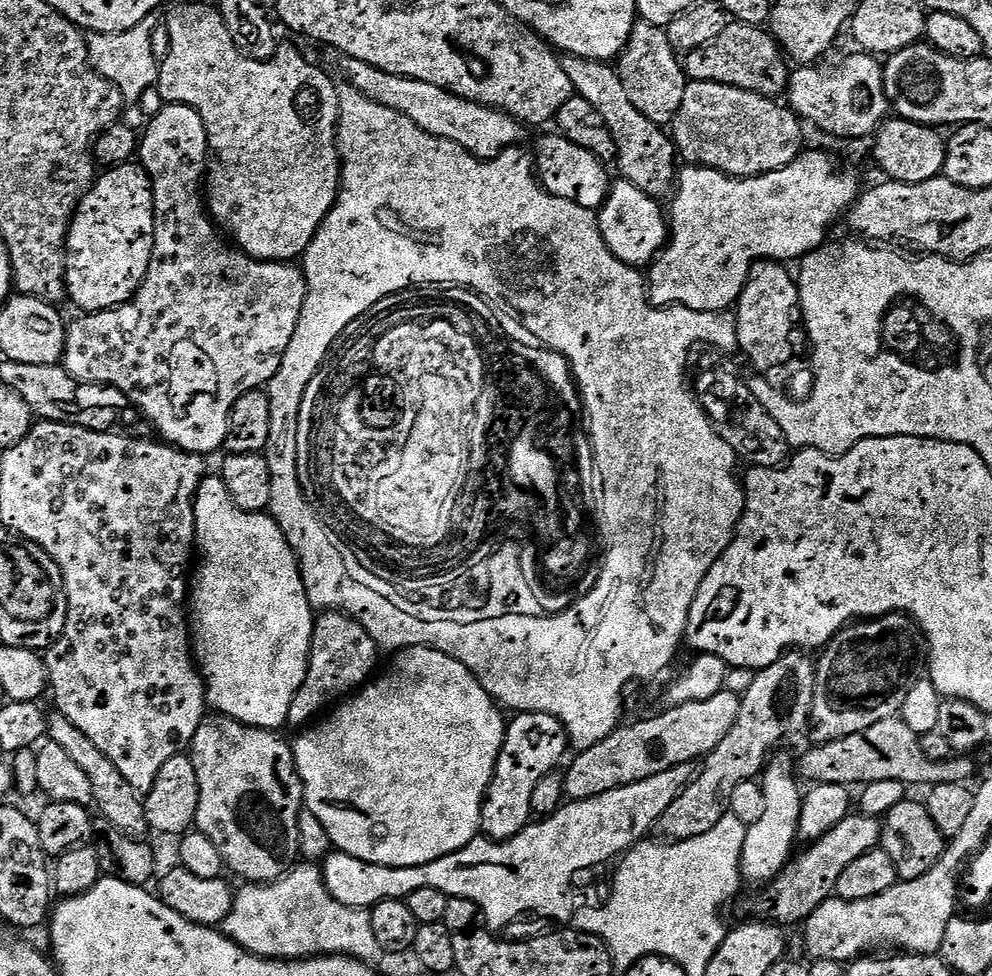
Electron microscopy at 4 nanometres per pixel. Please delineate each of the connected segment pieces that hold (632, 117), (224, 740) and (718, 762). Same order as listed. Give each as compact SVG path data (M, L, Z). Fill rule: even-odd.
M564 54L560 56L560 65L562 70L566 70L566 78L570 78L575 95L586 98L586 102L606 118L606 126L614 138L614 164L620 167L619 175L634 182L638 190L657 198L663 197L663 192L675 185L678 175L678 153L671 135L663 127L650 122L630 102L619 71L611 63Z
M208 714L194 734L190 755L198 773L195 827L218 846L225 869L237 872L241 881L253 884L270 884L291 872L301 859L300 812L302 816L304 808L304 787L292 756L292 744L267 728L251 728L229 716Z
M789 650L770 666L759 669L755 673L752 685L740 696L738 722L734 722L730 734L726 734L726 738L718 742L716 749L704 757L690 783L680 791L679 798L670 802L670 806L666 806L666 814L662 814L658 825L658 832L664 835L661 837L669 841L685 840L698 838L698 834L706 834L709 830L714 830L714 826L718 826L718 822L722 822L722 818L729 815L728 803L730 794L734 794L735 788L747 780L756 780L763 773L770 759L770 753L773 751L771 748L775 744L782 743L787 736L792 736L803 728L805 731L809 727L814 706L817 661L813 657L811 660L808 656L811 655L804 650Z

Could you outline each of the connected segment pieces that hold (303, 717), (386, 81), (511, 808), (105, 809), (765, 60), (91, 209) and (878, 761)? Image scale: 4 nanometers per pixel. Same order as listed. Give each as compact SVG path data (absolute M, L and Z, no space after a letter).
M342 612L319 613L312 626L312 649L308 655L306 678L298 694L294 694L294 702L290 702L288 724L296 727L296 730L303 729L325 710L363 688L377 671L376 655L378 649L374 638L370 638L370 634L362 630L358 621Z
M347 58L339 62L344 71L343 79L362 94L366 94L366 98L382 106L390 106L390 110L398 110L398 114L410 118L414 126L426 130L426 134L446 138L462 146L479 160L493 160L505 148L514 148L525 143L525 125L515 120L509 112L501 112L499 108L487 108L485 104L455 96L452 92L442 90L442 86L434 86L430 82L418 82L414 78L386 74L386 70L378 70L366 62Z
M522 712L507 721L504 745L480 811L480 832L487 839L509 840L528 827L533 819L530 798L534 798L534 786L561 767L560 759L569 748L564 723L548 712Z
M59 710L53 711L53 716L51 713L47 721L47 739L62 746L67 756L86 773L86 778L90 778L90 786L94 786L95 807L100 807L101 814L109 820L107 823L120 832L125 832L127 836L147 837L150 829L141 793L136 792L134 786L122 778L122 774L118 774L118 766L114 766L114 762L110 762L110 758L106 758L106 754L102 754L102 750L98 750L98 746L94 746L94 742L90 742L90 738L86 738L86 734L82 734L82 730L78 730L78 726L74 726L74 722L70 722L70 718L66 718Z
M729 22L714 42L683 53L682 63L689 81L718 82L769 98L783 97L788 90L789 61L771 31L759 24Z
M129 162L117 164L115 168L101 171L97 175L92 188L84 195L82 202L76 207L76 215L72 218L72 224L68 227L68 248L64 251L64 286L67 299L73 300L81 309L81 313L105 312L111 308L117 308L119 304L125 304L131 300L140 288L140 283L146 278L146 270L150 266L150 258L154 250L154 230L156 229L156 213L152 211L152 180L139 163Z
M899 715L890 718L882 718L882 722L874 722L866 730L858 734L850 734L846 738L838 738L834 742L826 742L809 747L809 752L801 760L798 760L798 776L801 781L817 784L842 784L845 786L863 786L870 782L902 782L909 786L924 784L968 784L971 776L976 772L976 764L967 755L960 754L947 760L935 760L926 758L926 754L920 745L920 736L901 719Z

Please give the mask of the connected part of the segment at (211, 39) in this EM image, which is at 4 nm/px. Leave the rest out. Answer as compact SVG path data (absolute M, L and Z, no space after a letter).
M176 4L170 8L167 9L168 16L166 12L170 38L169 52L159 61L159 72L154 87L160 92L165 104L181 104L190 106L190 110L198 110L198 118L202 118L202 126L206 126L210 153L206 165L206 207L213 221L231 237L239 251L254 260L299 261L310 246L314 234L336 205L336 195L340 193L340 150L336 147L336 123L340 117L337 81L332 81L318 65L311 64L292 44L281 43L269 60L254 60L244 55L234 46L234 38L230 38L230 30L226 30L226 22L219 7L212 5L211 8L208 4Z

